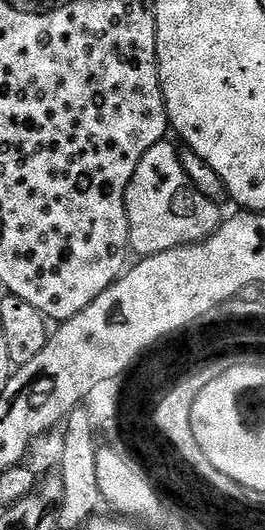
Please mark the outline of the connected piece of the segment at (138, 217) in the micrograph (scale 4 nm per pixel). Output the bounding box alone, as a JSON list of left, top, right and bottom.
[125,141,220,256]

